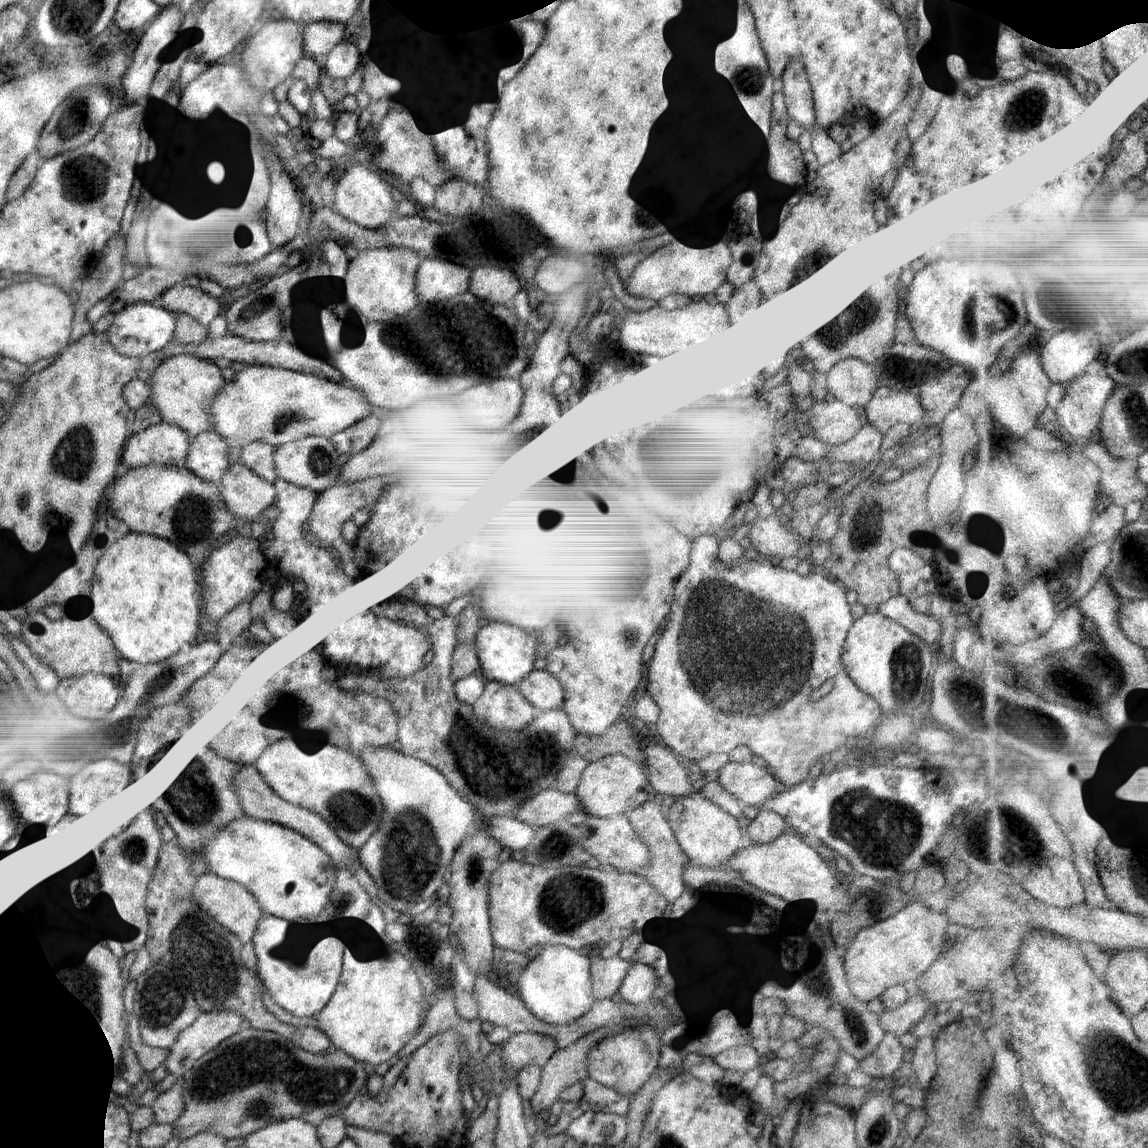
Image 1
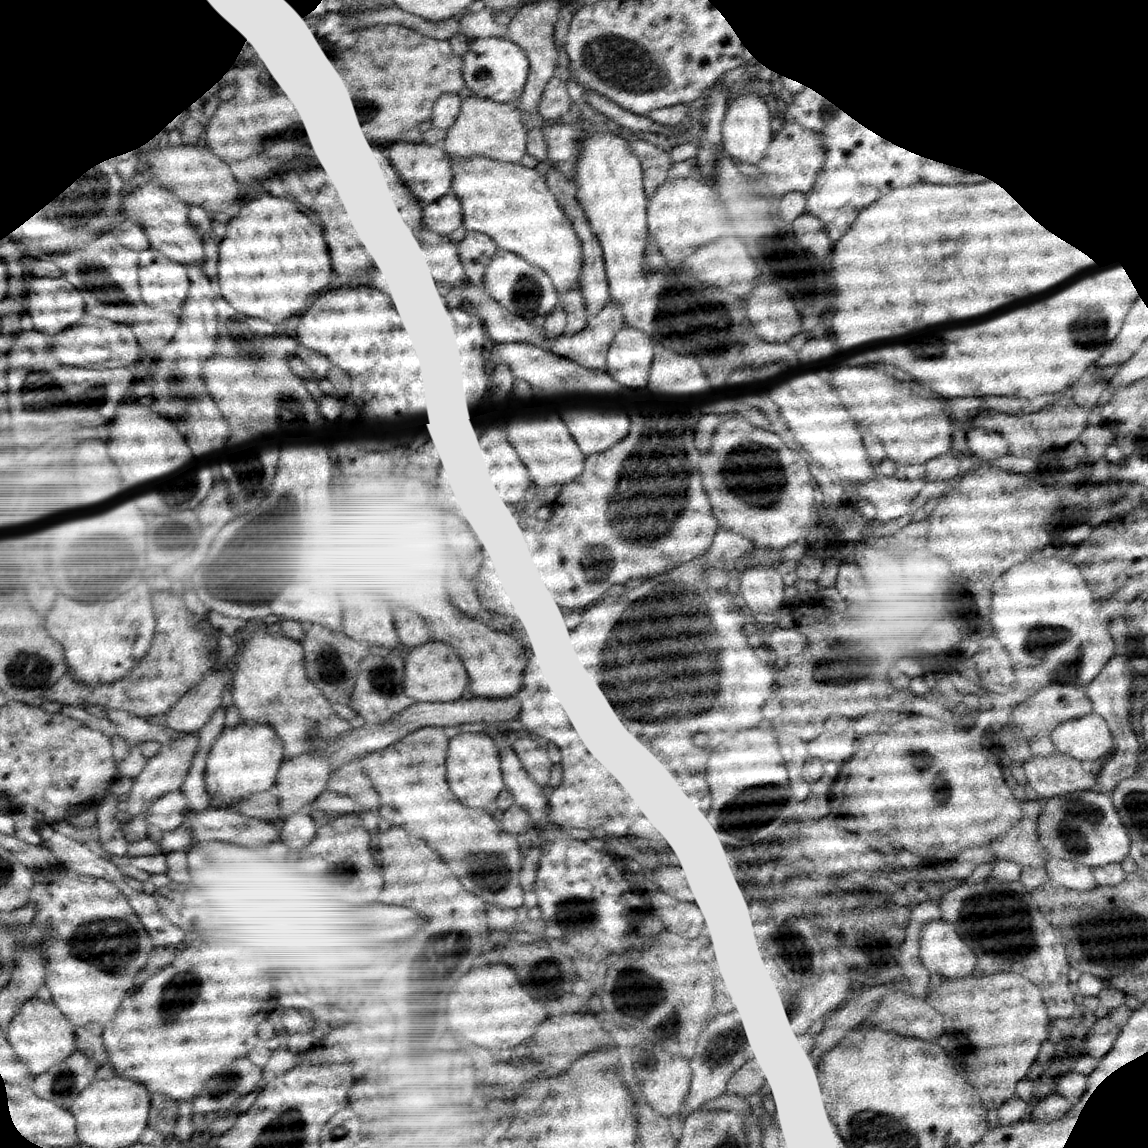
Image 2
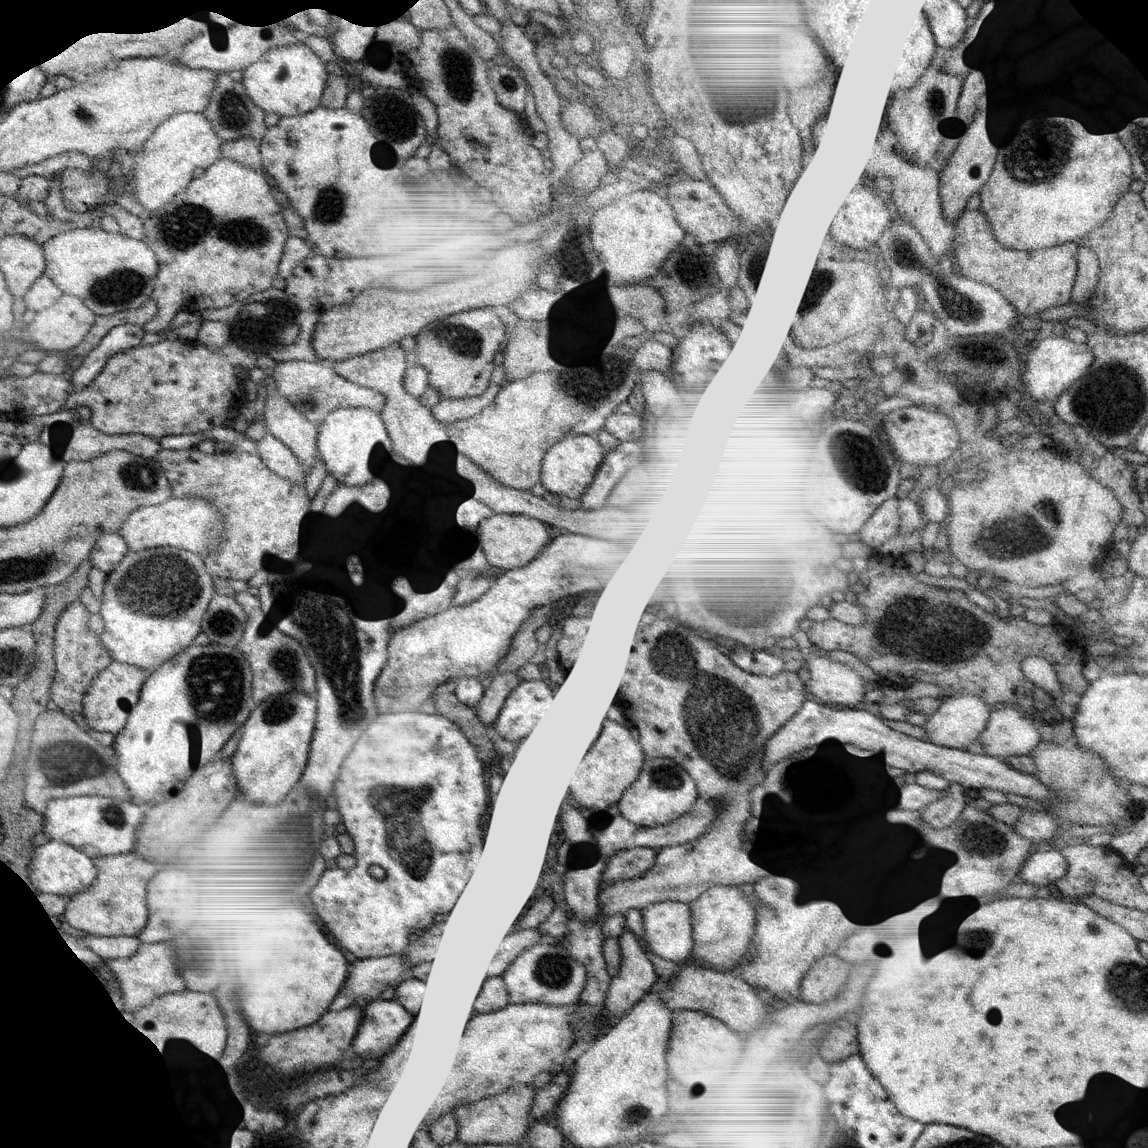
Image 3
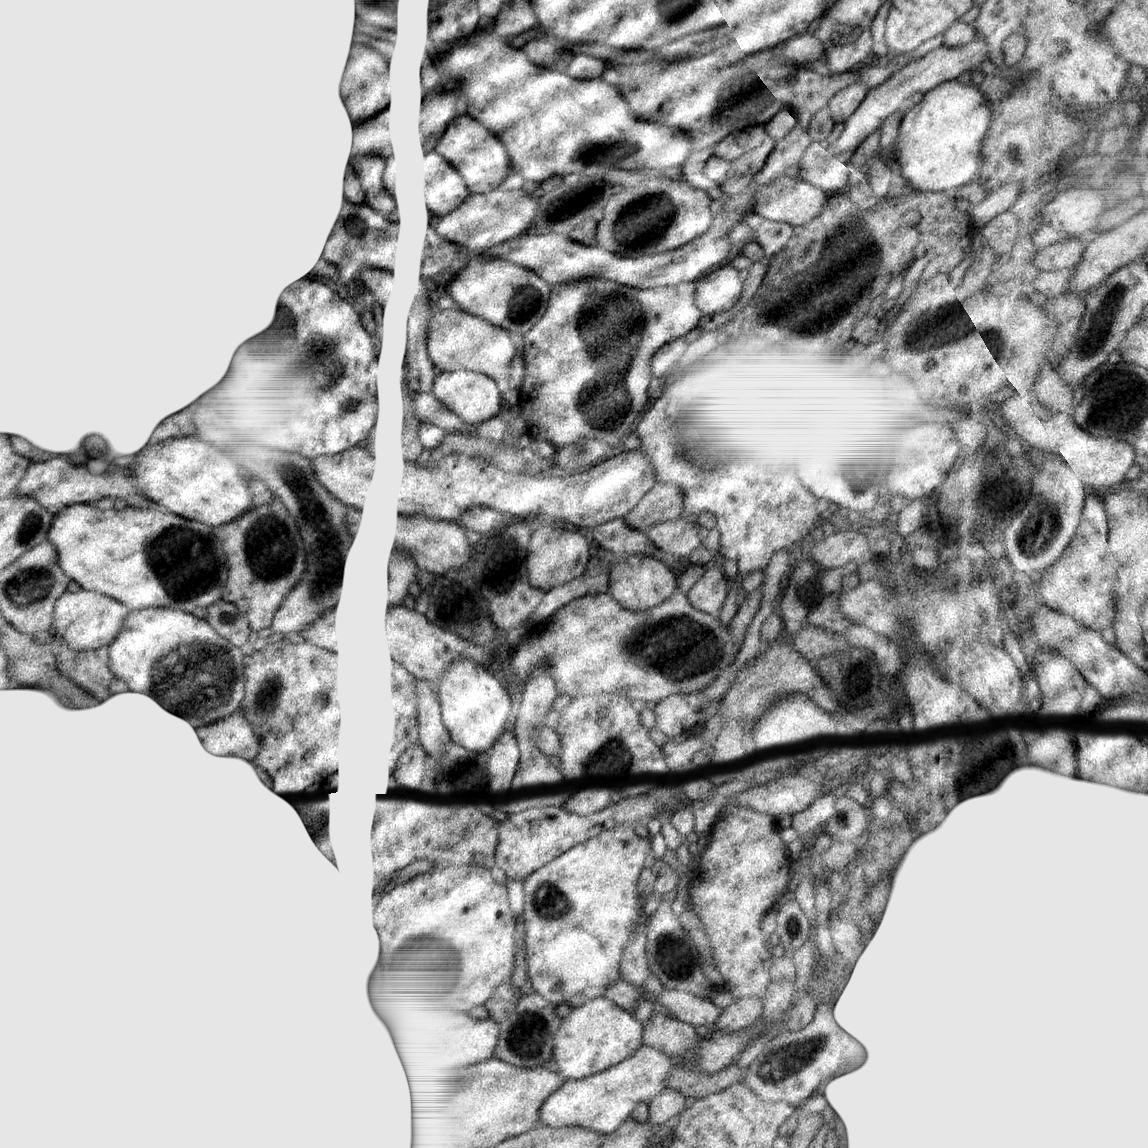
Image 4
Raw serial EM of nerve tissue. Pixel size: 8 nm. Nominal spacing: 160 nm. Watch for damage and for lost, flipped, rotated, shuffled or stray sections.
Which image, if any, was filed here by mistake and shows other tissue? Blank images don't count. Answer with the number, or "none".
none

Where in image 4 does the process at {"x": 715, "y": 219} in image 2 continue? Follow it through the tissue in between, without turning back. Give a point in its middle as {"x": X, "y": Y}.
{"x": 358, "y": 81}

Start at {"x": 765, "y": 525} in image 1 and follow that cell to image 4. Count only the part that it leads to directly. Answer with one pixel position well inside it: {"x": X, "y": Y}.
{"x": 716, "y": 292}

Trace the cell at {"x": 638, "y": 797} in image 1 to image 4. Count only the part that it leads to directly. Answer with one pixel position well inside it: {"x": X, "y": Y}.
{"x": 553, "y": 555}

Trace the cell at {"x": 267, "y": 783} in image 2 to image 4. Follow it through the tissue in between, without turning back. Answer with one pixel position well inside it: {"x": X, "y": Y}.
{"x": 474, "y": 708}

